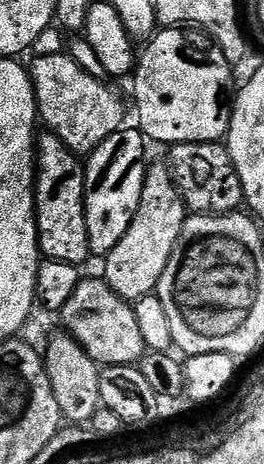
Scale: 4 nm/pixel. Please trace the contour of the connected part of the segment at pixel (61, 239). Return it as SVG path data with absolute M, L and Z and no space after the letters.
M38 133L35 146L35 221L43 260L86 265L93 253L85 222L85 164L53 133Z

